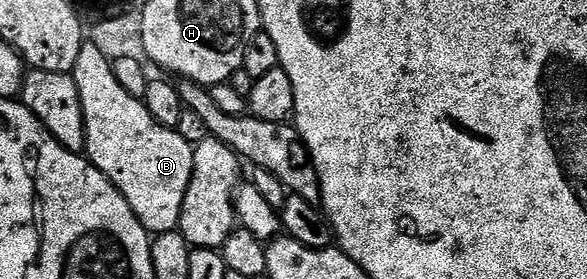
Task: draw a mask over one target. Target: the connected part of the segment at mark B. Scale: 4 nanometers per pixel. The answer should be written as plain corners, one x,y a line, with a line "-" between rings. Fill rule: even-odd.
84,43
81,54
77,54
73,75
83,107
87,135
85,155
97,170
101,170
101,174
110,178
111,184
125,198
125,202
129,202
133,214
137,214
141,226
148,233
174,232
179,226
185,194
193,174
194,147
176,129
166,128
156,122
142,100
133,98
133,94
125,94
117,78
113,78
111,66
112,61
91,43

